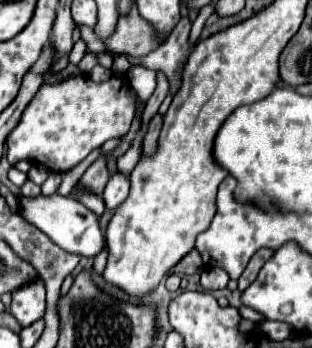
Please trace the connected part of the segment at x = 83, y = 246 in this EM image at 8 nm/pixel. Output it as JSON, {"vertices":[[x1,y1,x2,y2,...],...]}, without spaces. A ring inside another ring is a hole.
{"vertices":[[39,194,35,198,19,196,17,206,19,206,19,214,25,222,39,228,63,250,75,252,75,254,81,254,87,258,93,258,103,250,103,232,99,226,99,218,95,214,91,214,91,210,87,210,79,200,69,198,69,196,59,196,59,194,51,194,51,196]]}

